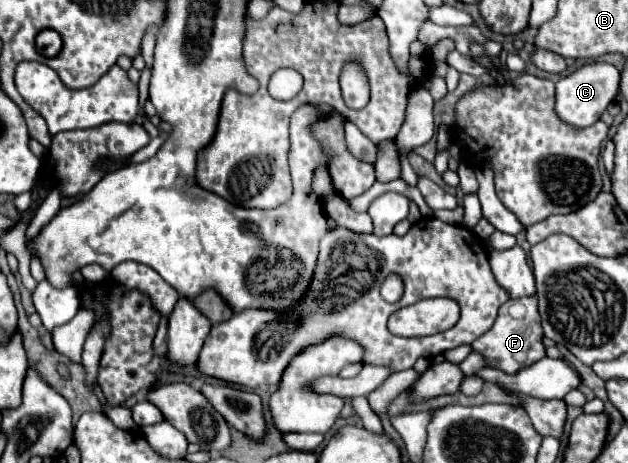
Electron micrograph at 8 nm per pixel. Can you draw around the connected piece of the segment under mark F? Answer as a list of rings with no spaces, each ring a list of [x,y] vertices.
[[[525,296],[525,298],[507,300],[499,308],[499,316],[491,326],[491,330],[487,330],[471,346],[473,350],[481,352],[491,362],[493,368],[503,368],[505,372],[517,372],[519,368],[525,368],[527,364],[533,364],[535,360],[541,360],[545,356],[545,346],[541,338],[543,338],[543,328],[537,312],[537,296]]]

